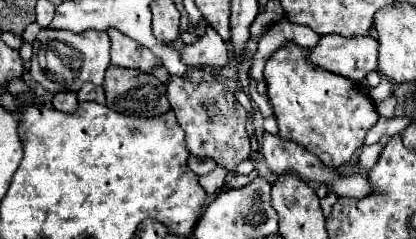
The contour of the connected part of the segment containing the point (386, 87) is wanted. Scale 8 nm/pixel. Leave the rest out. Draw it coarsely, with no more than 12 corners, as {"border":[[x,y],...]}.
{"border":[[381,81],[371,88],[370,95],[376,103],[392,93],[392,82]]}

